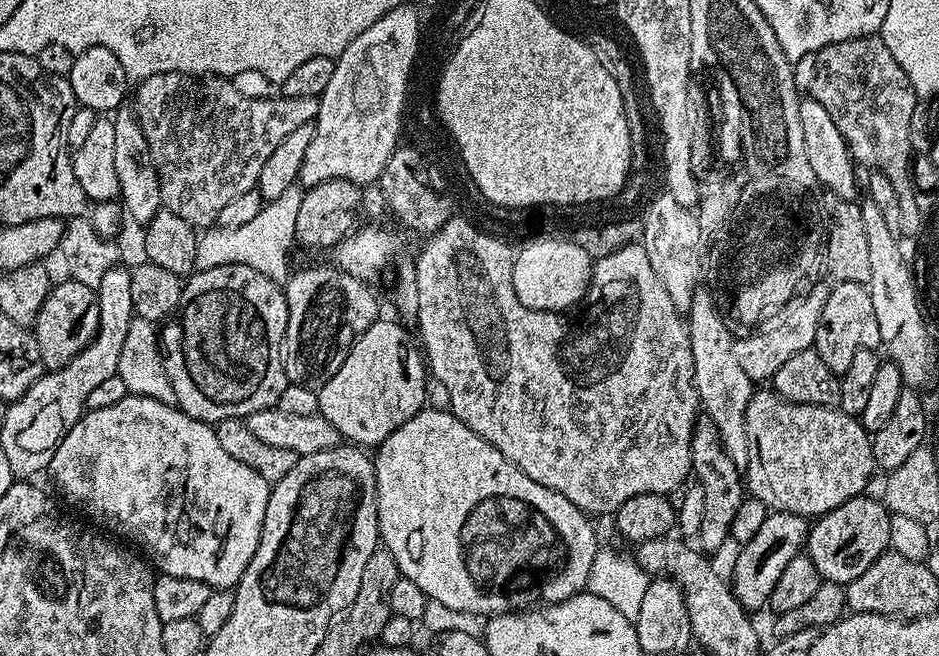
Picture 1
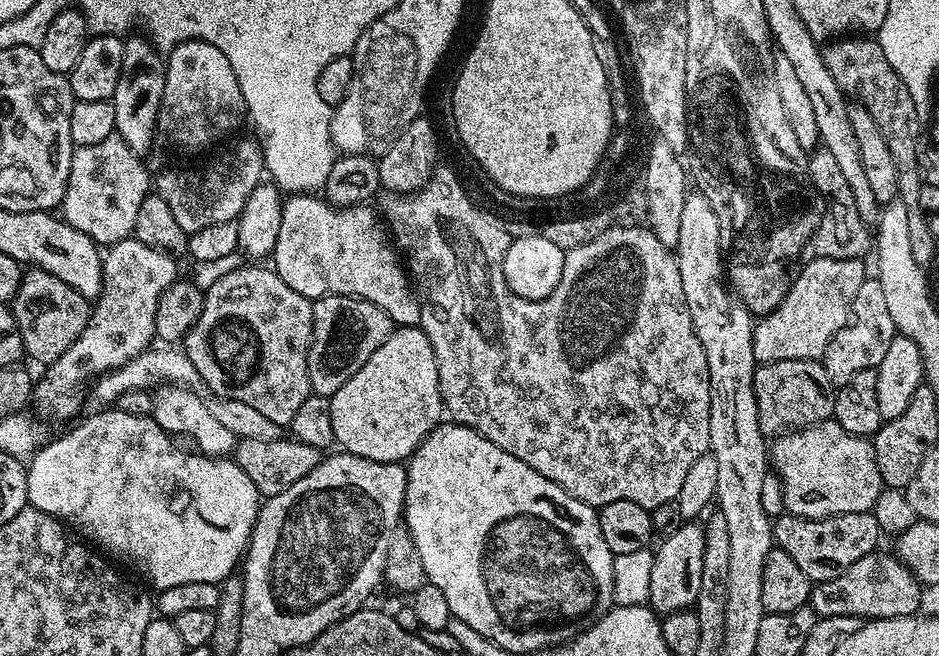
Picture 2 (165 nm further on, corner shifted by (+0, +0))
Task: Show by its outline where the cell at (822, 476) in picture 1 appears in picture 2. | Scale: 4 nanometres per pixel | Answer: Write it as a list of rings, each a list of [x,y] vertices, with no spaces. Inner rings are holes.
[[[833,419],[775,437],[770,444],[770,464],[781,480],[784,512],[802,520],[821,520],[827,516],[851,512],[871,512],[874,502],[878,502],[878,494],[885,487],[878,474],[878,462],[874,458],[871,439],[842,430],[842,426],[838,426]]]

